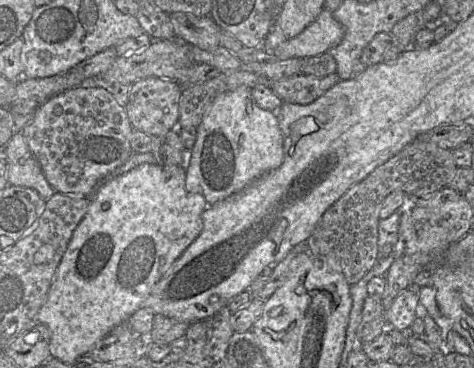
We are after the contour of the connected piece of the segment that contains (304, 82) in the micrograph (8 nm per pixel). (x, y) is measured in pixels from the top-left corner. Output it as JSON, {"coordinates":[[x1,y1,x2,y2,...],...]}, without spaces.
{"coordinates":[[299,73,278,81,267,81,268,86,283,102,307,105,324,95,340,79,336,73,323,78]]}

